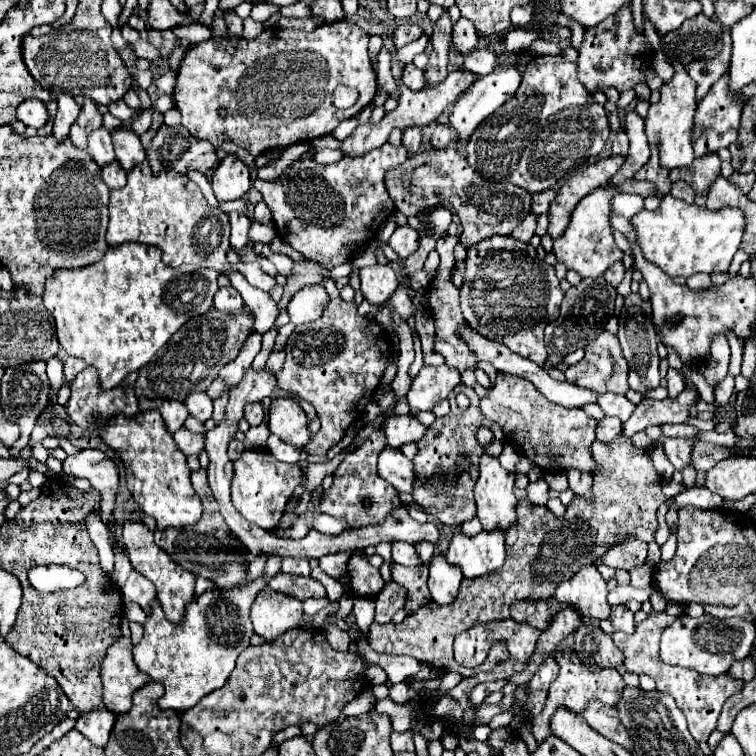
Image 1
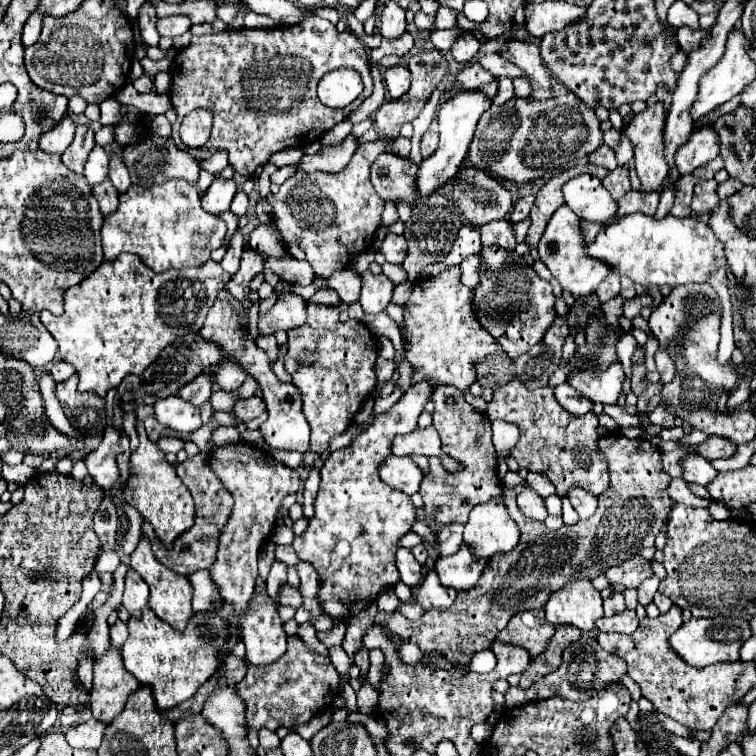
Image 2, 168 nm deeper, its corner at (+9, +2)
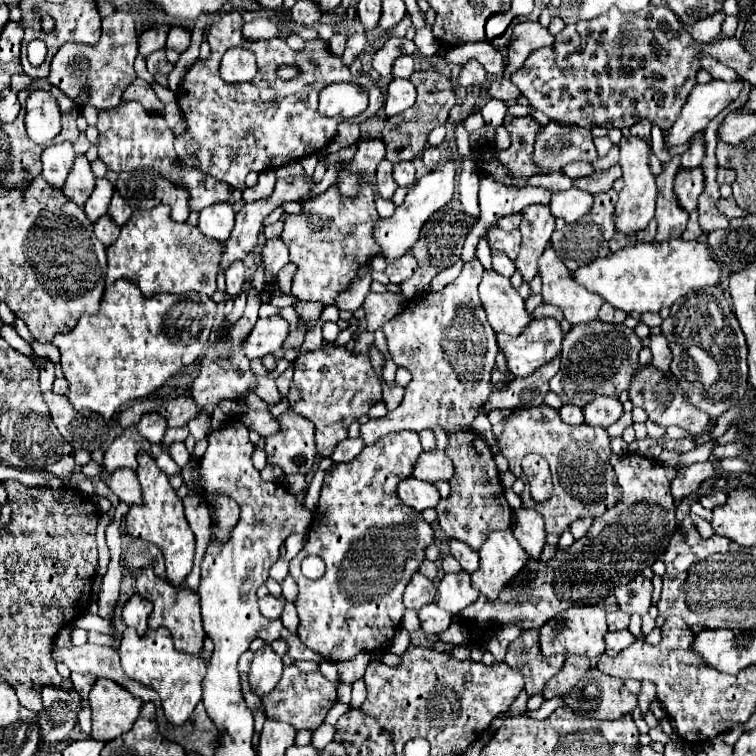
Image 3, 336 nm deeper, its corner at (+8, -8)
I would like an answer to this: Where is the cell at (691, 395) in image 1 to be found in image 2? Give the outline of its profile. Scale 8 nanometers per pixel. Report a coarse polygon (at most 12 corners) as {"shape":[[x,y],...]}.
{"shape":[[712,286],[672,290],[650,330],[676,378],[646,414],[674,426],[668,406],[700,410],[738,374],[716,362],[720,302]]}

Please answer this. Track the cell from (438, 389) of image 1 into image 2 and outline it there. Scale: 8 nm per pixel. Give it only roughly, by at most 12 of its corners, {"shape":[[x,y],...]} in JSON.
{"shape":[[412,384],[322,466],[308,530],[322,610],[356,616],[400,580],[410,496],[378,464],[430,400]]}

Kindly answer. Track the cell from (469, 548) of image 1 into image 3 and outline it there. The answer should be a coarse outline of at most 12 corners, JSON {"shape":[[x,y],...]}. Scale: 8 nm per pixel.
{"shape":[[469,572],[445,574],[437,606],[457,614],[479,598]]}

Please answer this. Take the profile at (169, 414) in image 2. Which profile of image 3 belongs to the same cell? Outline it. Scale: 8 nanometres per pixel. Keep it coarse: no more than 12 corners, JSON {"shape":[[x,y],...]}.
{"shape":[[145,412],[137,422],[141,436],[159,444],[167,424],[157,412]]}

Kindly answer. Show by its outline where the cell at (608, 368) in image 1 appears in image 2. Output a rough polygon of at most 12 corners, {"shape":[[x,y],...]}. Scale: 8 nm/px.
{"shape":[[574,370],[568,384],[598,404],[616,404],[624,370]]}

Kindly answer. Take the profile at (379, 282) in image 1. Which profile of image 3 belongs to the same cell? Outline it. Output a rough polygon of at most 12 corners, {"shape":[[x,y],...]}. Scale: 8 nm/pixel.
{"shape":[[369,292],[363,302],[367,330],[375,332],[403,312],[407,300]]}

